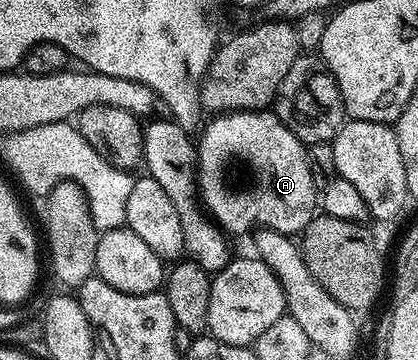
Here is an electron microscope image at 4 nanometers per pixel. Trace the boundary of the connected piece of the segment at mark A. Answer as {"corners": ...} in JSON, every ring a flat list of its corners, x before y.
{"corners":[[267,109,209,117,198,134,196,180,203,209,229,235,244,234,254,226,296,236,318,214,318,188,310,176,308,151,277,114]]}

